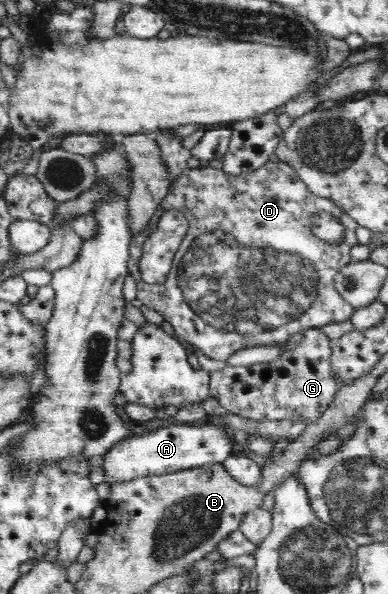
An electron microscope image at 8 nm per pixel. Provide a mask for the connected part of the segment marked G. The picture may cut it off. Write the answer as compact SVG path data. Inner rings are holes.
M319 328L294 333L284 342L278 358L239 367L226 365L210 373L210 394L232 414L254 420L302 421L306 426L315 424L341 387L333 373L330 342L329 336Z

